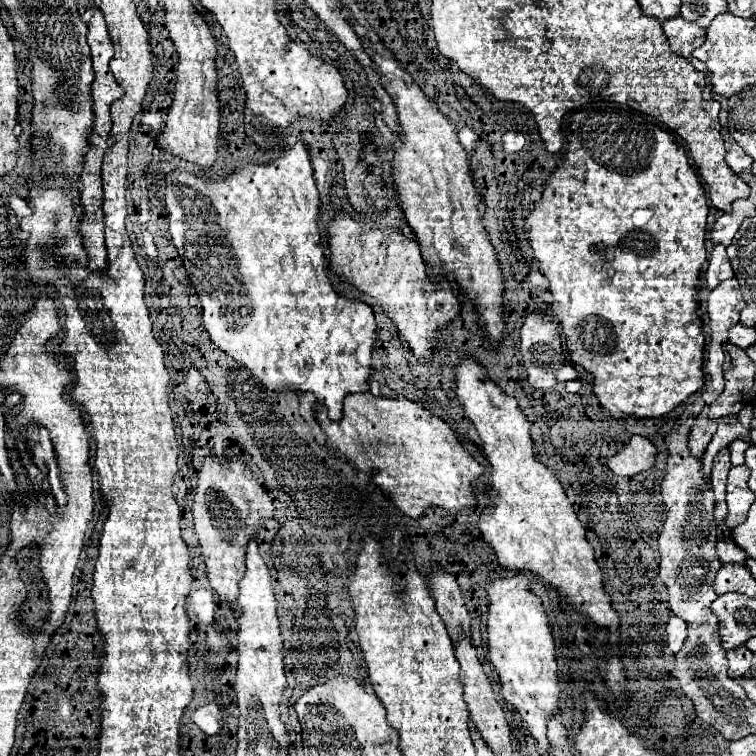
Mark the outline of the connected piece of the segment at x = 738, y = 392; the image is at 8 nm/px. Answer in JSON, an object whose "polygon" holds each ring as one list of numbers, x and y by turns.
{"polygon":[[723,344,725,354,731,358,731,370,725,370,725,390,721,396,709,406,711,420,719,420,725,416,737,414,743,406,751,404,751,384,753,384,753,362,745,350]]}

